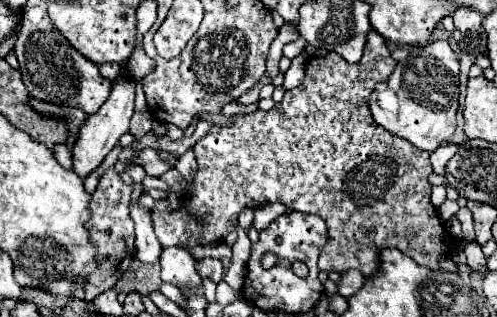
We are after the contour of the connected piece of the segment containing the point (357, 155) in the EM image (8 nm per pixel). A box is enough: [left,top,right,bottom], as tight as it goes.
[151,29,459,277]

